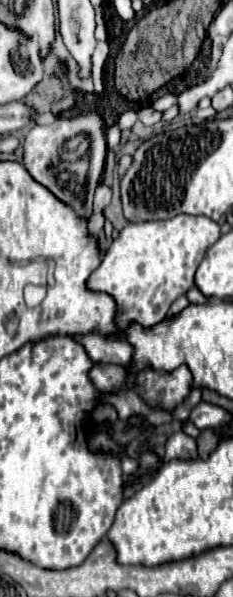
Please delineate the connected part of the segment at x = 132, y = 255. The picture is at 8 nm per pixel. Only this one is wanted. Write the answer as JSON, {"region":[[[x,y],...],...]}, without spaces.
{"region":[[[177,215],[167,221],[129,223],[111,243],[87,285],[93,291],[105,291],[115,297],[119,305],[119,327],[131,321],[151,327],[167,315],[179,295],[185,295],[193,287],[195,269],[215,241],[217,233],[213,237],[213,221],[207,217]]]}

